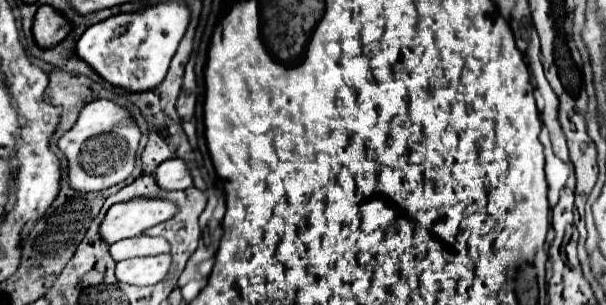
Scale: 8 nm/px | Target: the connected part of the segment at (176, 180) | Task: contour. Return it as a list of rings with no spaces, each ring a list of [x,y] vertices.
[[[169,158],[155,170],[157,184],[165,190],[179,190],[193,186],[193,178],[189,166],[183,158]]]

